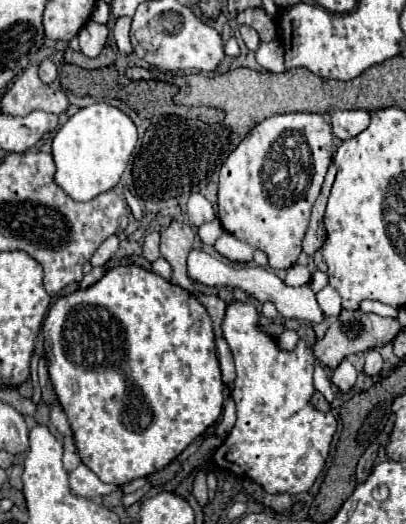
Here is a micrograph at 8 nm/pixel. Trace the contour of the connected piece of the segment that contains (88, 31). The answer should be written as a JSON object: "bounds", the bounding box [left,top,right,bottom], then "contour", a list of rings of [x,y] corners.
{"bounds":[79,20,109,58],"contour":[[[89,20],[87,26],[83,26],[83,30],[79,30],[81,52],[89,58],[97,56],[107,42],[107,34],[109,34],[109,30],[107,30],[105,24],[97,24],[97,22]]]}

